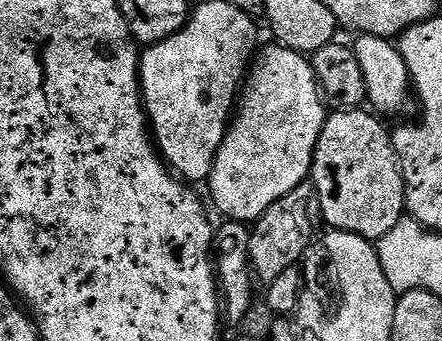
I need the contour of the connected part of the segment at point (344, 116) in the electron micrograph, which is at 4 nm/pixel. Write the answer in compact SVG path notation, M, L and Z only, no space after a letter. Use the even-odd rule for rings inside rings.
M362 108L348 109L328 116L315 148L309 181L315 187L317 213L322 224L324 221L332 230L353 232L369 242L378 243L405 217L407 189L403 185L403 173L395 157L395 148L391 145L389 129L382 125L384 122L374 112L363 112Z

